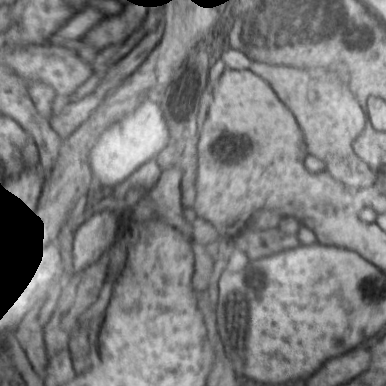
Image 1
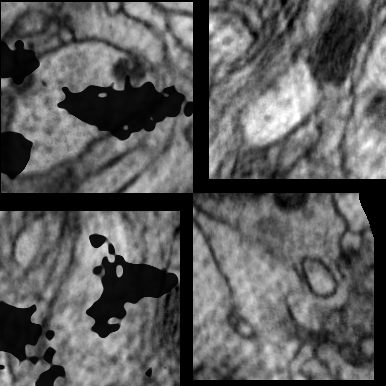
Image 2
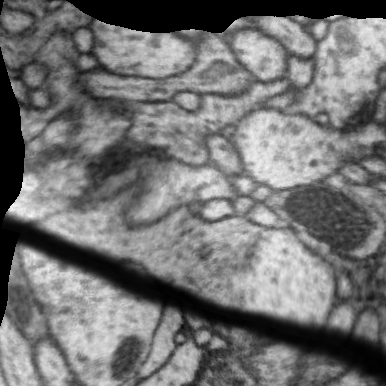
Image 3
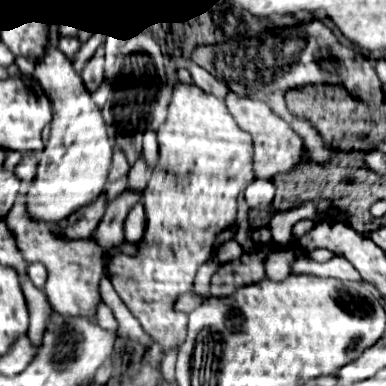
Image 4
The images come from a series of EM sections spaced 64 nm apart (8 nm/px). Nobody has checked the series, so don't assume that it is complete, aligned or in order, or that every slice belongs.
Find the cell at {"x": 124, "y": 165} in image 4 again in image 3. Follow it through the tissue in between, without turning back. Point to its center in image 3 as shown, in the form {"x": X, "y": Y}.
{"x": 260, "y": 193}

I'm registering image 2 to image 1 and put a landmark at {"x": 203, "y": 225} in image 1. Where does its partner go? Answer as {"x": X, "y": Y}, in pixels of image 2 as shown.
{"x": 153, "y": 215}

